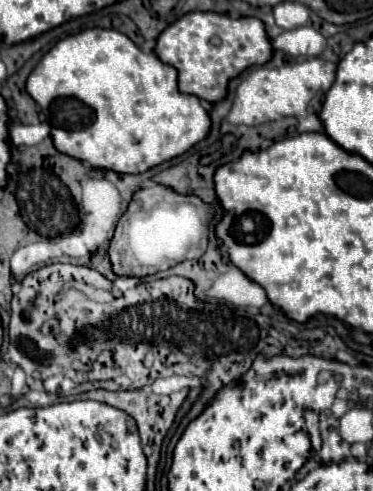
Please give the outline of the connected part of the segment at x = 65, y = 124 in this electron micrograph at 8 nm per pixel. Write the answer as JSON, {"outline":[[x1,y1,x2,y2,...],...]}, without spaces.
{"outline":[[85,29,79,35,61,39,47,55,43,55,39,65,31,71,31,75,27,79,27,91,37,101,41,119,51,125,51,137,53,137,55,149,69,157,75,157,79,161,87,161,93,169,111,169,115,173,145,173,163,161,171,161,171,159,183,155,195,143,203,141,211,129,211,117,209,117,207,109,203,109,201,101,195,95,185,95,177,89,177,69,173,69,171,65,165,65,155,53,143,53,127,35,123,35,115,29]]}

